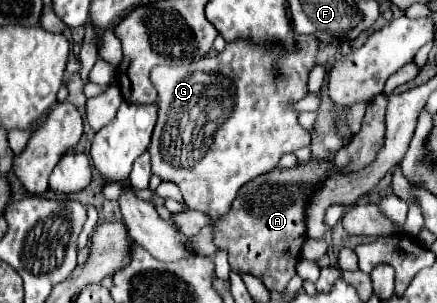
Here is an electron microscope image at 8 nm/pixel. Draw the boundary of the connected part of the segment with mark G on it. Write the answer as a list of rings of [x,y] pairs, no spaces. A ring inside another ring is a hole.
[[[296,37],[296,43],[294,43],[294,49],[286,49],[284,45],[280,45],[278,41],[270,41],[270,43],[254,43],[254,41],[228,41],[226,43],[226,49],[222,53],[216,53],[216,55],[208,55],[208,57],[202,57],[200,61],[192,63],[192,65],[168,65],[168,67],[154,67],[152,73],[150,73],[150,81],[152,85],[156,87],[158,91],[158,101],[156,101],[156,107],[158,107],[158,121],[156,121],[156,129],[152,133],[152,141],[150,141],[150,155],[152,155],[152,173],[160,175],[162,179],[166,181],[172,181],[180,187],[182,195],[184,195],[184,203],[190,207],[190,209],[196,209],[196,211],[202,211],[202,213],[208,213],[212,219],[218,219],[222,217],[224,213],[228,213],[230,209],[230,203],[234,201],[238,189],[252,181],[254,177],[262,175],[262,173],[268,173],[272,171],[274,167],[278,167],[278,161],[282,159],[282,155],[286,153],[294,153],[306,145],[310,145],[310,135],[298,125],[298,111],[292,107],[292,103],[300,101],[308,89],[306,89],[306,83],[308,83],[308,73],[312,71],[312,67],[316,65],[316,55],[318,55],[318,41],[316,37]]]

